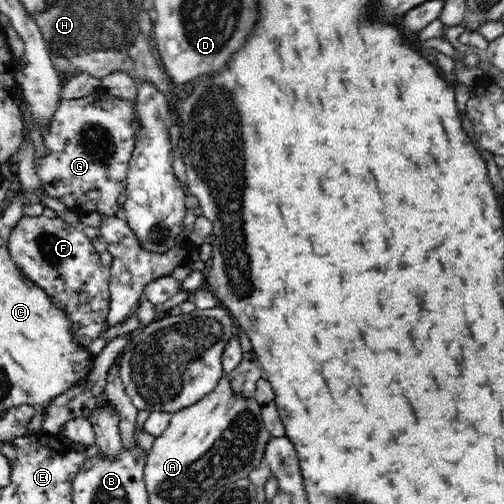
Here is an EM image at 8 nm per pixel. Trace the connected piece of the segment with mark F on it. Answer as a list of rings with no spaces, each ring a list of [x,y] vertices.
[[[22,215],[8,241],[14,263],[33,284],[43,288],[56,308],[65,312],[74,324],[72,333],[85,348],[102,334],[110,303],[110,270],[102,266],[100,253],[94,249],[92,241],[59,216],[48,218],[43,215]]]

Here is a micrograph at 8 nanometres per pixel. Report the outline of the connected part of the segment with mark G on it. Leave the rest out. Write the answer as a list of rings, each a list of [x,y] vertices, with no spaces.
[[[102,88],[94,94],[78,99],[62,99],[52,116],[52,120],[42,128],[41,136],[46,145],[46,156],[34,160],[34,169],[38,174],[45,194],[59,198],[68,210],[80,216],[106,214],[121,215],[122,206],[118,205],[118,196],[125,190],[127,168],[135,145],[135,134],[140,128],[135,103],[111,95]]]

